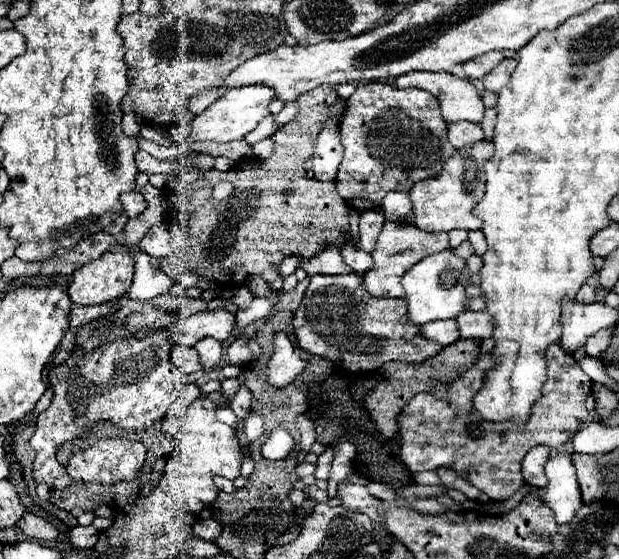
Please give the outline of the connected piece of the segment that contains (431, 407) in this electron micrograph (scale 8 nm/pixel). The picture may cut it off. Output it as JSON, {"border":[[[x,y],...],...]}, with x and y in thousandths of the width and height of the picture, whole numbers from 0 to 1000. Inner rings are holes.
{"border":[[[893,614],[880,628],[880,646],[884,682],[877,689],[877,707],[874,717],[858,728],[858,742],[848,757],[835,757],[829,750],[784,753],[777,739],[767,735],[764,707],[780,692],[777,685],[784,682],[784,667],[800,657],[793,635],[777,635],[754,667],[722,692],[722,707],[716,714],[700,703],[677,703],[667,710],[645,746],[648,821],[661,843],[674,846],[725,835],[764,871],[777,875],[790,893],[822,893],[845,868],[842,825],[848,810],[864,796],[906,800],[952,746],[945,714],[955,703],[955,678],[939,664],[926,635],[913,631],[903,614]]]}

